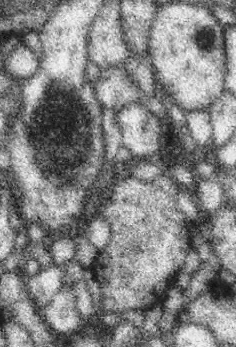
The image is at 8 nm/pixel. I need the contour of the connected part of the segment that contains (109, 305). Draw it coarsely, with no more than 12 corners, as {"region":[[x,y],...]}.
{"region":[[168,173],[127,174],[98,215],[103,311],[163,305],[192,246]]}

